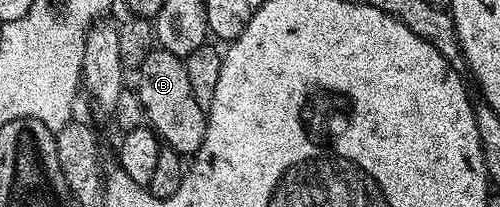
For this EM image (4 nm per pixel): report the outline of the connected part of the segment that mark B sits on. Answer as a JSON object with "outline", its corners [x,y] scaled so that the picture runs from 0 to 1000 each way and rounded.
{"outline":[[[308,232],[280,309],[272,362],[272,449],[284,507],[286,556],[312,647],[334,710],[350,720],[364,754],[390,749],[410,667],[414,536],[388,488],[366,285],[328,237]]]}

